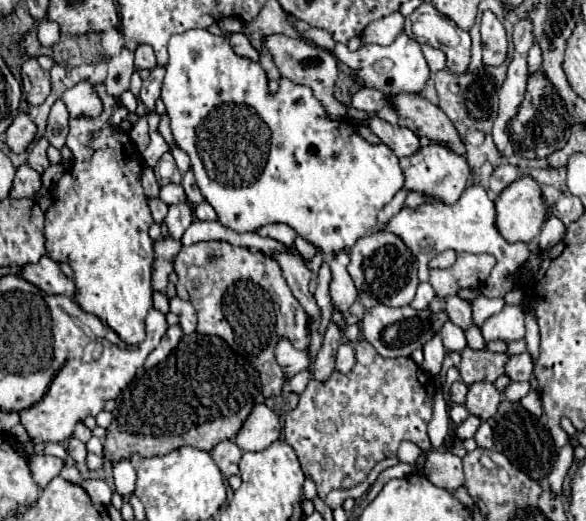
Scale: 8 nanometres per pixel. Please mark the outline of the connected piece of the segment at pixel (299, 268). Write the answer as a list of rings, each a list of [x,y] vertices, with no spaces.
[[[293,250],[269,254],[269,256],[279,264],[281,272],[283,272],[283,278],[287,280],[293,296],[301,302],[301,306],[311,316],[311,320],[315,320],[319,316],[319,306],[315,304],[313,294],[307,290],[307,286],[313,278],[313,272],[307,268],[307,264]]]

